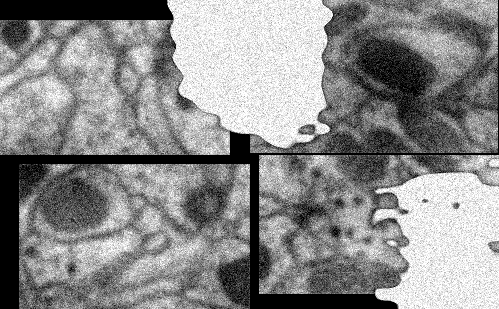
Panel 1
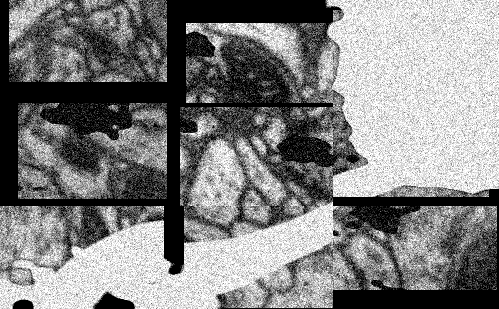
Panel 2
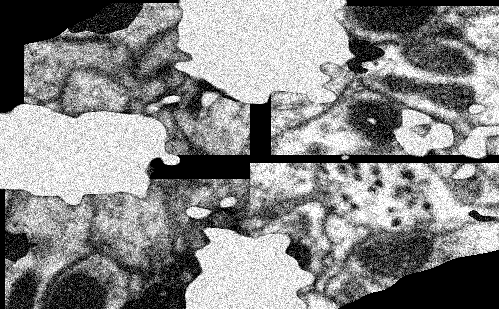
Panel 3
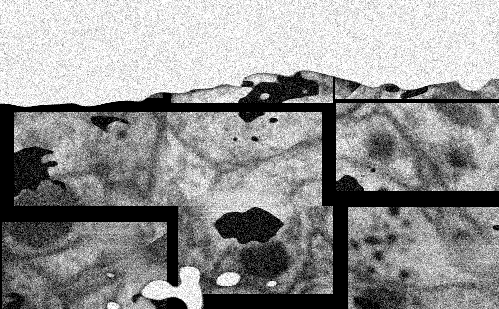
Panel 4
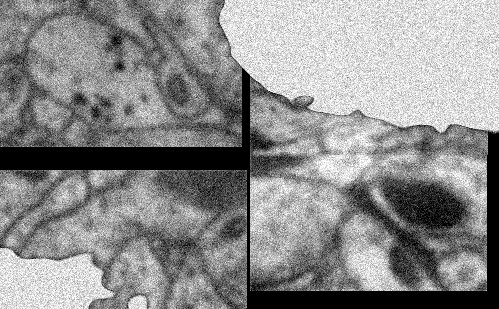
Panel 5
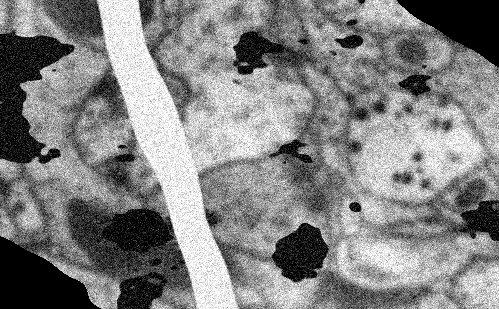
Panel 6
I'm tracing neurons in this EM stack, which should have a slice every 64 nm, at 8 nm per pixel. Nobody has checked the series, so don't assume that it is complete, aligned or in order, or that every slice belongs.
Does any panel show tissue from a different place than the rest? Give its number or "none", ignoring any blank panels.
2

